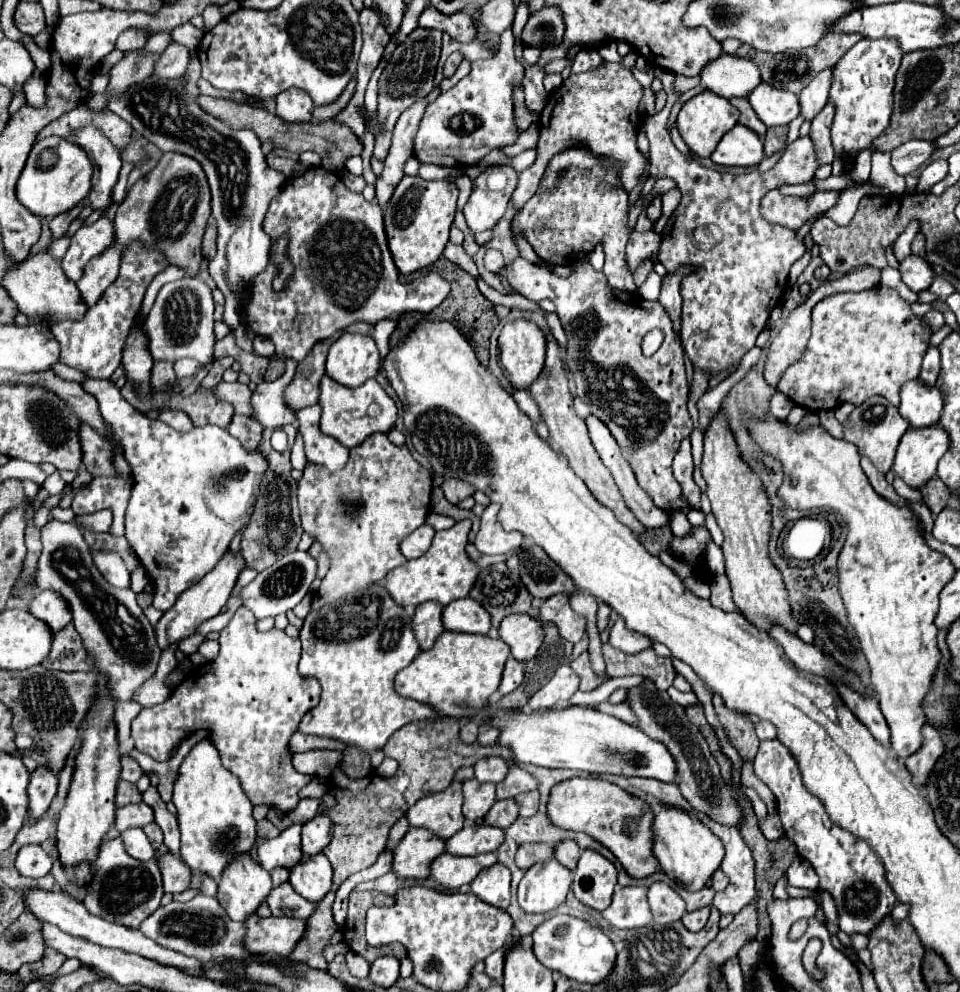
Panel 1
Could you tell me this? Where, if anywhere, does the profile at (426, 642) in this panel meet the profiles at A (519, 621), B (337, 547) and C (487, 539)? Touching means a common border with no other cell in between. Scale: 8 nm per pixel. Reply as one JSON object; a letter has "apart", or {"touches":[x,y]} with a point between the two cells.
{"A":"apart","B":"apart","C":"apart"}

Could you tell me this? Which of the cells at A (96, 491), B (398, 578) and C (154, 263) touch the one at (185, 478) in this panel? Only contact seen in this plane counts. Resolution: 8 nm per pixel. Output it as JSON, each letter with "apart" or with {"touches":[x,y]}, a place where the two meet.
{"A":{"touches":[125,510]},"B":"apart","C":{"touches":[99,378]}}

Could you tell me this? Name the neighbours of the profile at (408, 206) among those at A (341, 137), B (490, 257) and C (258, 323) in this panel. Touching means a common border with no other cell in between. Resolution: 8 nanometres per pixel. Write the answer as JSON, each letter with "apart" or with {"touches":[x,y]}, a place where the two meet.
{"A":"apart","B":"apart","C":{"touches":[387,243]}}

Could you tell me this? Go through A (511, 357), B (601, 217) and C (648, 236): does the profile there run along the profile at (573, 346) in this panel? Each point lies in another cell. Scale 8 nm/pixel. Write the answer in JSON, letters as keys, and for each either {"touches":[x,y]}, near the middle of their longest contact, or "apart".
{"A":"apart","B":{"touches":[614,287]},"C":"apart"}

